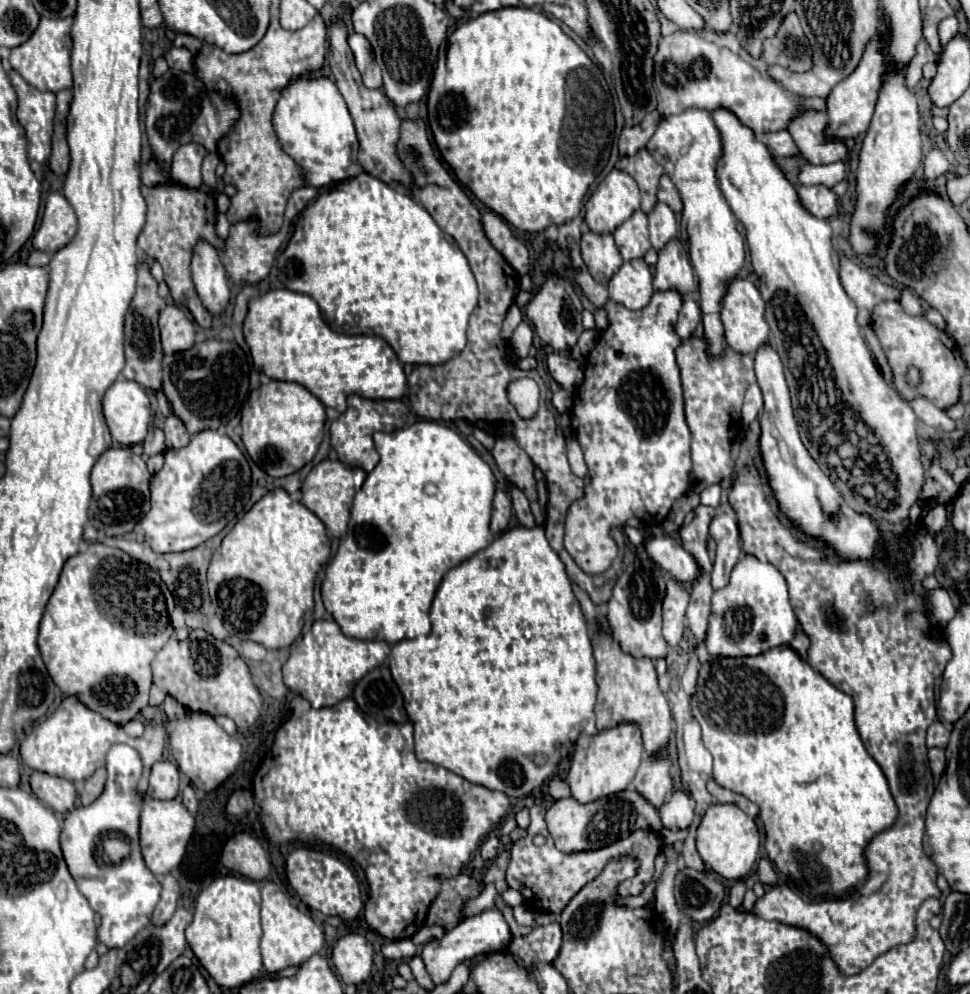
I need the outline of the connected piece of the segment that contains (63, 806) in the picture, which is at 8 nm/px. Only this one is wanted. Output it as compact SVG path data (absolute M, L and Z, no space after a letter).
M32 772L30 776L30 786L32 792L54 812L64 814L74 808L76 802L76 788L70 780L50 776L44 772Z

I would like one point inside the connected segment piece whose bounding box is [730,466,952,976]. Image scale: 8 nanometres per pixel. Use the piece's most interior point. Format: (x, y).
(869, 638)

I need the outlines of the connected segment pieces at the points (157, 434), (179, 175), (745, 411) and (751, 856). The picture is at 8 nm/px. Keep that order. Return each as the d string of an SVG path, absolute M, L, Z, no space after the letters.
M150 426L150 432L144 440L144 454L146 456L154 456L154 454L162 454L166 452L166 444L164 444L164 432L156 426Z
M184 144L176 150L176 156L172 158L172 180L178 184L184 184L188 188L200 188L202 176L200 166L204 162L204 156L208 156L206 148L200 148L200 144Z
M750 384L746 390L746 398L744 398L744 406L742 406L742 426L748 428L748 424L758 416L758 412L762 410L764 402L762 402L762 392L756 384Z
M712 804L712 808L708 808L698 826L696 846L706 868L714 870L716 874L728 880L740 880L750 874L758 858L760 836L754 820L748 818L736 804Z

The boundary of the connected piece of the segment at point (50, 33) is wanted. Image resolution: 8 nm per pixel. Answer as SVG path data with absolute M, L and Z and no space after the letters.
M42 18L36 32L28 42L14 48L10 54L10 66L34 88L42 92L58 92L64 88L72 88L72 68L70 68L70 52L72 52L72 28L74 18L64 20L48 20Z

